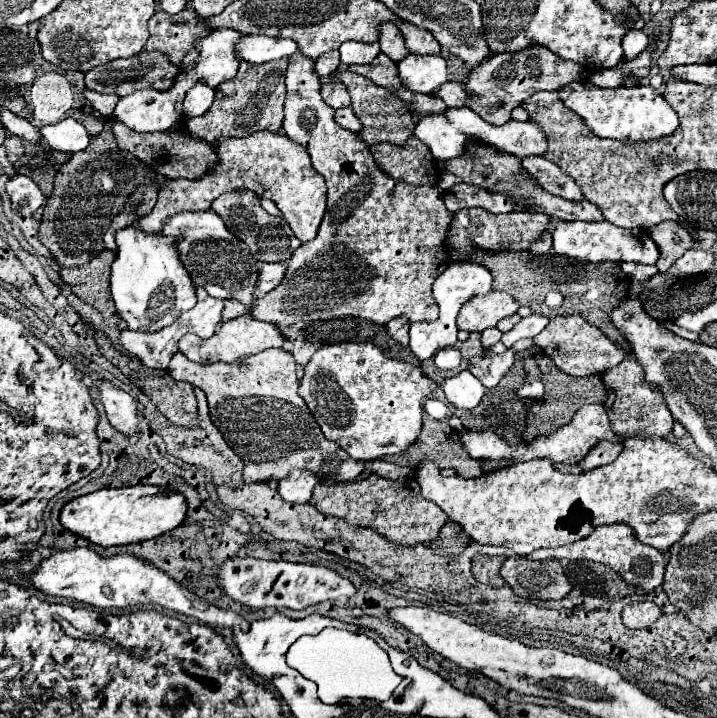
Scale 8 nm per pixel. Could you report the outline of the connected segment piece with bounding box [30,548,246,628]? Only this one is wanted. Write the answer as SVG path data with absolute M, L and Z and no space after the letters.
M76 548L76 550L58 550L50 558L42 562L36 574L30 576L30 582L42 590L44 594L70 598L76 602L84 602L96 608L130 608L138 604L160 604L168 610L198 618L202 624L208 626L242 626L246 620L232 610L222 610L218 606L208 604L204 598L196 596L176 580L172 580L164 570L154 564L144 562L134 554L116 554L116 556L98 556L90 548Z

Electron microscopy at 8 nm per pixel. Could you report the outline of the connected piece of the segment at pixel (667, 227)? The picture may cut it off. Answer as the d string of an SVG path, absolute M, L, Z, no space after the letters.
M660 222L652 226L650 238L660 250L660 258L656 262L656 266L660 266L660 272L666 272L672 262L676 262L686 250L694 246L688 230L684 230L678 222Z

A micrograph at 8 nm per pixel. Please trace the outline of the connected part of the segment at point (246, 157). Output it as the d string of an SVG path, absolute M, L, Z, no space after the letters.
M254 132L244 138L220 138L214 144L214 152L218 156L218 162L210 170L210 174L204 174L196 180L166 180L160 186L160 196L154 210L138 220L138 224L146 232L158 232L168 216L180 214L184 210L210 210L212 202L224 192L250 190L258 198L268 198L278 204L296 238L300 238L302 242L316 238L318 226L326 212L326 182L312 168L310 154L302 144L286 138L284 134Z

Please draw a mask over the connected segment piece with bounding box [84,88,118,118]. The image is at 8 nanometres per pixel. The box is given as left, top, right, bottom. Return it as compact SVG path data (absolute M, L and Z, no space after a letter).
M86 88L86 92L84 92L84 96L86 96L86 100L92 104L92 108L98 110L104 118L110 118L110 116L112 116L114 106L116 106L116 102L118 102L118 96L114 96L114 94L100 94L100 92L92 92L92 90L88 90L88 88Z

